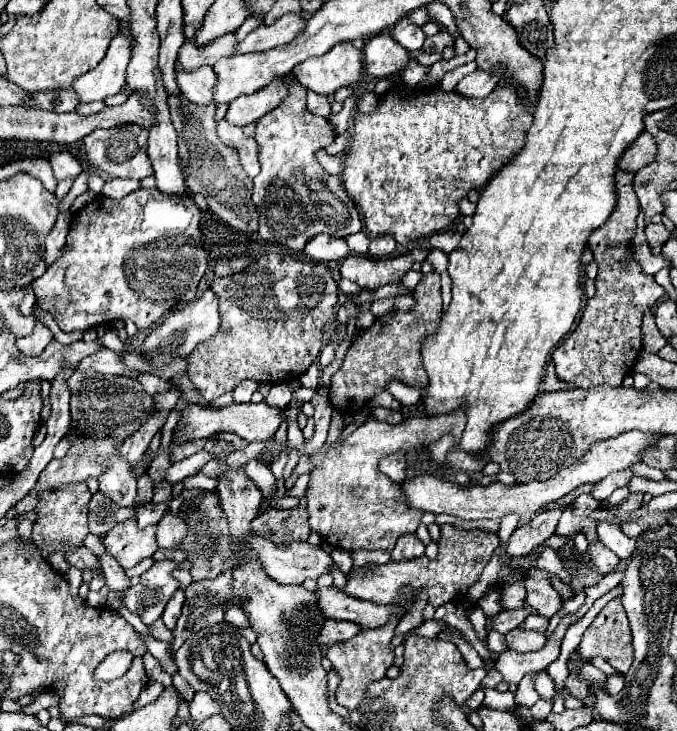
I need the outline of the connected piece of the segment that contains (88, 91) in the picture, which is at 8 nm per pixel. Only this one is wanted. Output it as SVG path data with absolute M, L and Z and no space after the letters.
M117 34L105 54L105 58L91 72L73 82L73 90L79 96L79 104L105 100L121 92L125 86L125 68L131 58L131 42L125 34Z

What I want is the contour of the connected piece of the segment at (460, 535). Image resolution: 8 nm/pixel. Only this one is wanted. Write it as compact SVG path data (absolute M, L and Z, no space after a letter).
M441 526L441 532L443 534L439 540L439 554L435 560L427 560L427 556L423 556L407 562L387 562L374 568L371 566L367 570L353 566L341 590L353 598L361 598L381 605L395 604L399 600L399 588L405 584L413 588L413 598L423 586L427 586L429 602L433 606L441 606L445 602L465 596L467 588L479 580L481 570L491 560L493 550L499 546L499 538L497 534L485 530L461 530L461 528Z

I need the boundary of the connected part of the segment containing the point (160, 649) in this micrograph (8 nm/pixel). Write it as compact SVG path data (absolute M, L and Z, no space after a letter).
M143 636L147 651L150 652L161 664L163 670L169 675L174 675L178 672L169 650L170 643L157 640L153 637Z

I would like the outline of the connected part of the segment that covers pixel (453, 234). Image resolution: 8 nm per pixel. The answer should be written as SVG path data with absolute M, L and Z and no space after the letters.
M451 230L451 232L437 232L437 234L433 234L433 236L427 240L427 244L429 244L431 248L443 250L445 254L451 254L453 250L459 248L461 236L463 236L463 234L457 232L457 230Z

